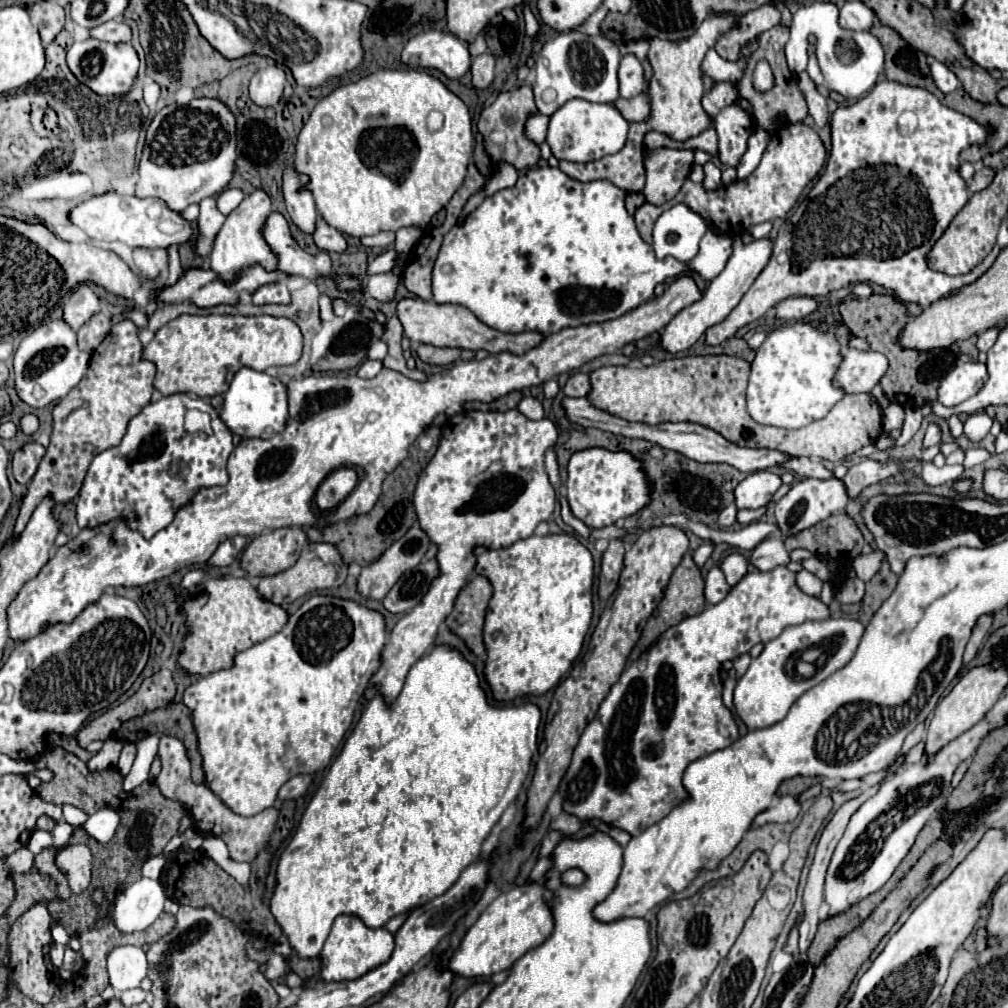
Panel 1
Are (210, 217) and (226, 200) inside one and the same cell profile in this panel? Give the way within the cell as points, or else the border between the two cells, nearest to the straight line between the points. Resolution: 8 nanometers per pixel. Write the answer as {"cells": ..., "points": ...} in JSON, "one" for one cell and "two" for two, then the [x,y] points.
{"cells":"two","points":[[207,261],[210,257],[210,252],[213,250],[217,233],[221,230],[222,224],[226,219],[226,216],[217,209],[216,196]]}

